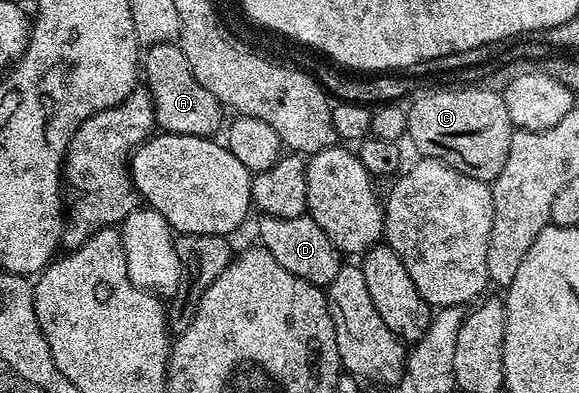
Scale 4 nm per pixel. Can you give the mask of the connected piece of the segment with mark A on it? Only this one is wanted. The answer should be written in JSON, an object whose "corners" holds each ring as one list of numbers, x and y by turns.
{"corners":[[177,42,156,43,144,51,144,83,154,101,154,122,163,132,172,135,201,135,214,137,223,130,224,108,190,72,188,57,184,57]]}

